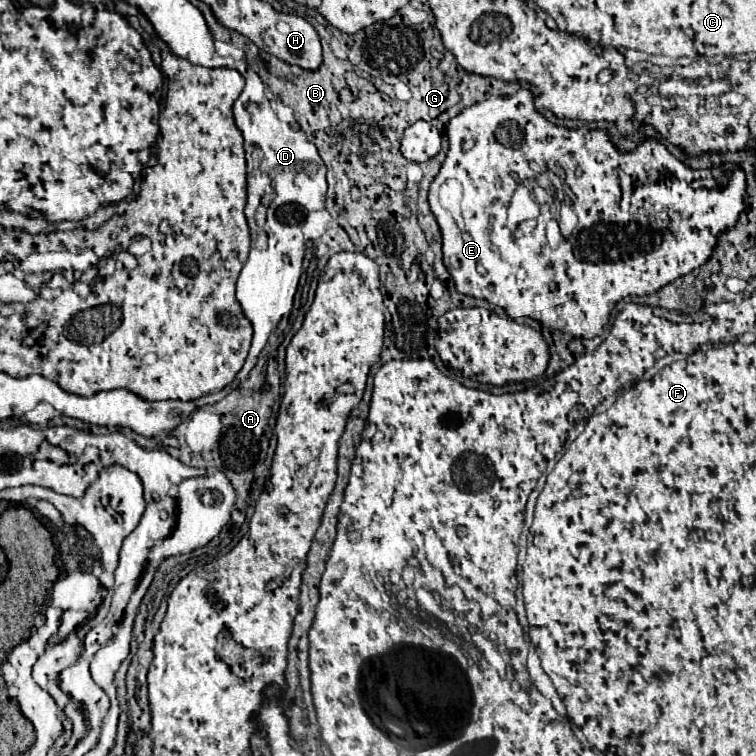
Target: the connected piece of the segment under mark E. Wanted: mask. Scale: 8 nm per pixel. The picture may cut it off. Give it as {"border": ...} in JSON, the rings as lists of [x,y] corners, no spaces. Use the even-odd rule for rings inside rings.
{"border":[[[520,89],[518,93],[510,95],[510,97],[490,97],[482,103],[476,103],[472,107],[468,107],[466,111],[462,111],[460,115],[456,115],[450,123],[448,123],[448,137],[450,137],[450,149],[446,153],[444,165],[440,169],[440,173],[436,175],[436,179],[430,185],[430,193],[428,193],[428,203],[432,213],[436,215],[436,221],[440,225],[442,231],[442,251],[444,251],[444,265],[448,267],[454,285],[460,293],[464,295],[472,295],[472,297],[482,297],[492,305],[502,307],[508,317],[518,319],[518,317],[530,317],[534,321],[540,321],[542,325],[548,325],[550,329],[558,329],[562,333],[570,333],[574,337],[596,337],[602,327],[608,323],[608,315],[612,311],[612,307],[626,295],[648,295],[648,293],[656,293],[660,287],[664,287],[666,283],[678,279],[680,275],[688,275],[692,269],[700,267],[702,263],[706,263],[706,259],[712,255],[714,243],[716,243],[716,235],[728,227],[732,227],[738,219],[738,213],[744,209],[744,191],[746,191],[746,177],[740,169],[726,165],[726,177],[722,173],[722,169],[702,169],[702,171],[692,171],[688,169],[684,163],[680,163],[674,155],[670,155],[666,151],[666,147],[654,139],[644,141],[634,153],[620,153],[614,149],[614,145],[608,141],[604,131],[588,131],[586,135],[580,129],[568,131],[568,129],[560,129],[552,123],[548,123],[536,109],[532,103],[532,93],[528,89]],[[526,163],[538,165],[538,171],[546,173],[552,171],[556,173],[558,167],[562,167],[566,171],[566,185],[572,189],[574,199],[572,199],[572,209],[578,215],[578,225],[574,227],[574,233],[568,239],[562,239],[560,245],[556,249],[550,249],[544,237],[544,227],[518,227],[516,231],[504,229],[506,223],[506,209],[508,203],[512,199],[512,193],[518,185],[518,177],[524,177],[524,169]],[[576,169],[582,171],[582,175],[576,175]]]}

